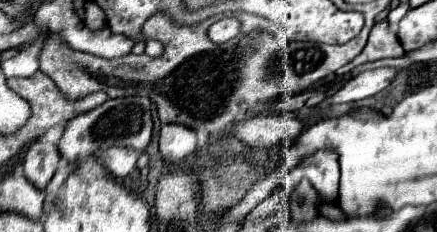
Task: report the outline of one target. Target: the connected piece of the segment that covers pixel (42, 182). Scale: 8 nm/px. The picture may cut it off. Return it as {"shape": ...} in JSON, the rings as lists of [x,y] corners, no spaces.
{"shape":[[[32,141],[24,151],[22,169],[24,175],[30,179],[30,183],[34,183],[34,187],[44,191],[52,175],[56,173],[58,163],[60,163],[60,151],[54,143]]]}

